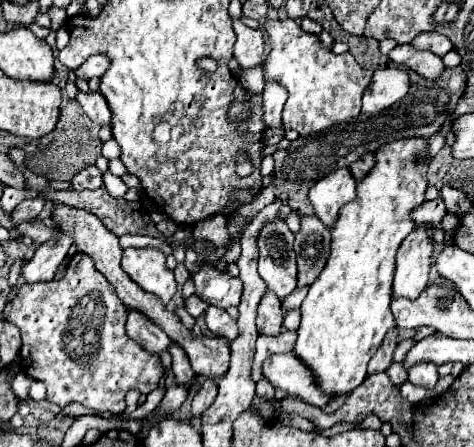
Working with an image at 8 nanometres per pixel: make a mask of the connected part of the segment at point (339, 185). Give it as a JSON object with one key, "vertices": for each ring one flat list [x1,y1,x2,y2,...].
{"vertices":[[339,168,321,178,311,190,309,200,315,206,315,215,325,226,333,228,341,206,357,198,357,180,349,168]]}

